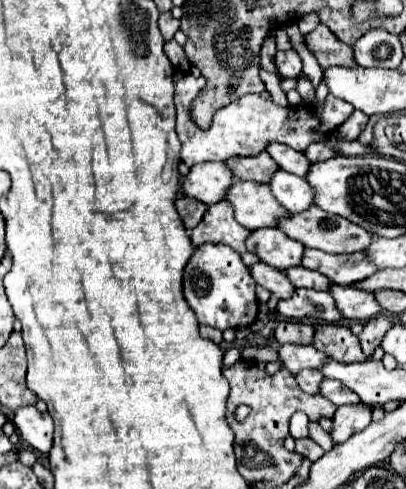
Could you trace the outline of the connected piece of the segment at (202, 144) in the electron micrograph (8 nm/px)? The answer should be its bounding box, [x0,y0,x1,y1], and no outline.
[175,72,353,168]

